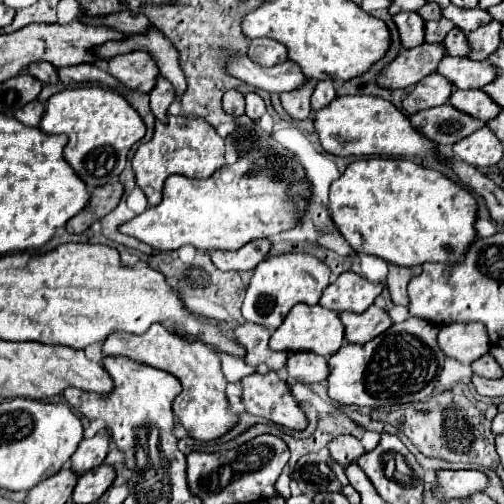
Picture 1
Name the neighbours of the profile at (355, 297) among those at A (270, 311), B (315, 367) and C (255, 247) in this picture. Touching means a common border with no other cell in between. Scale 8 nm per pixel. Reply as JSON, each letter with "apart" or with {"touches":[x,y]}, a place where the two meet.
{"A":{"touches":[323,291]},"B":"apart","C":"apart"}

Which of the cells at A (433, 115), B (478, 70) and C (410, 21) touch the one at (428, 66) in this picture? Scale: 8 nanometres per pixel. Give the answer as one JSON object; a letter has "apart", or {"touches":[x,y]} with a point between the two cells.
{"A":"apart","B":{"touches":[437,64]},"C":{"touches":[413,47]}}

